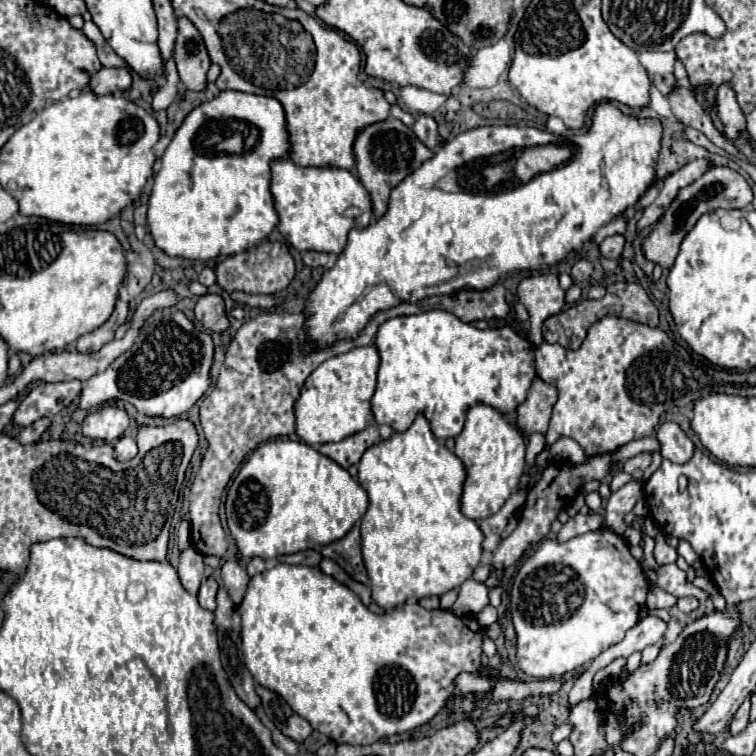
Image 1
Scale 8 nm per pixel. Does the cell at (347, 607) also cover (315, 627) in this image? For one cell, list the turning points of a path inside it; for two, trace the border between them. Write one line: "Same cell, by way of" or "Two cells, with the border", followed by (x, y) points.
Same cell, by way of (340, 615), (327, 617)

